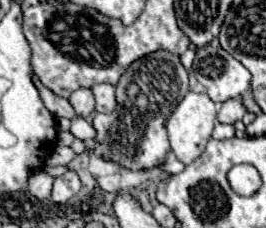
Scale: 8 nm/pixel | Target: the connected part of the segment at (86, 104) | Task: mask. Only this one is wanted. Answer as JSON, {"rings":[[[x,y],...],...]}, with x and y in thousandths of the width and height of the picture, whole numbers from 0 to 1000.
{"rings":[[[335,386],[282,395],[252,439],[259,439],[259,456],[274,465],[282,500],[305,509],[305,518],[335,518],[335,509],[357,491],[357,439],[350,439]]]}

